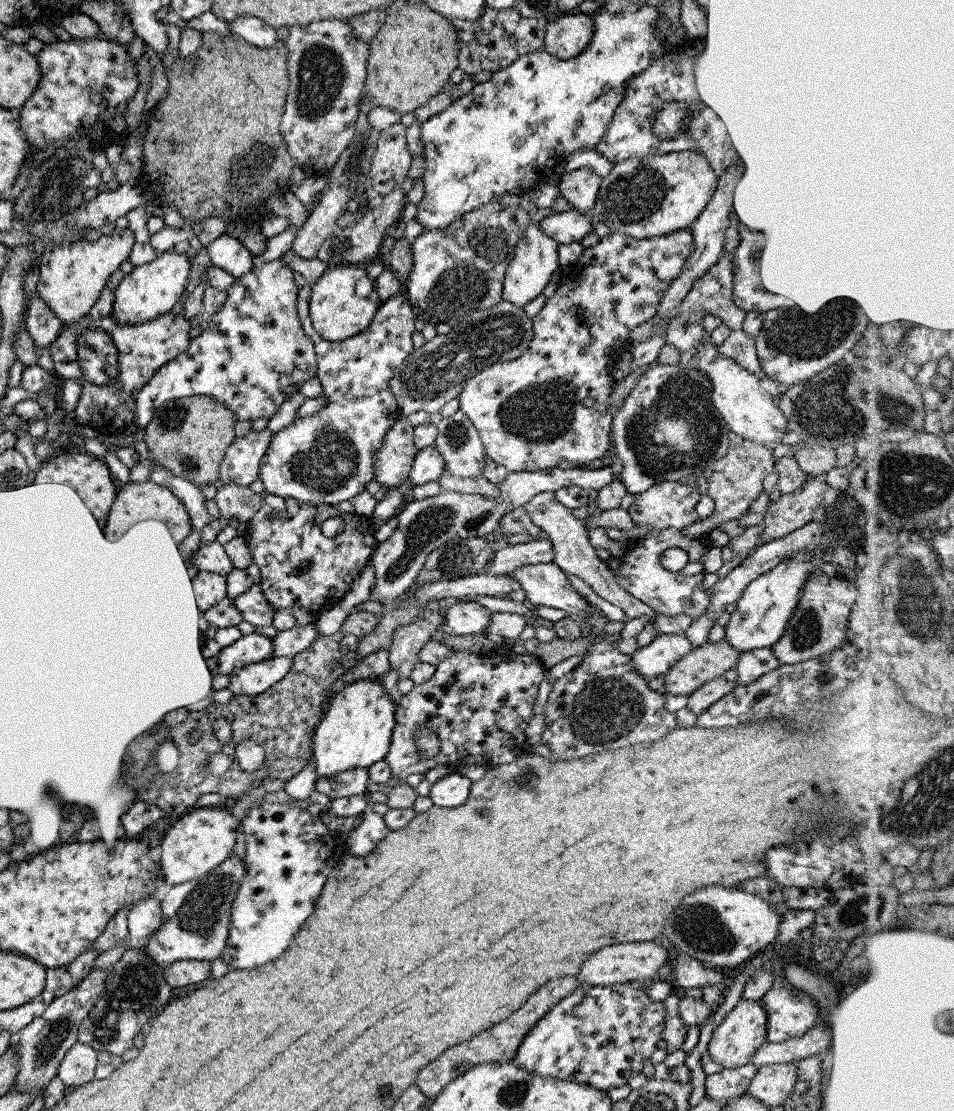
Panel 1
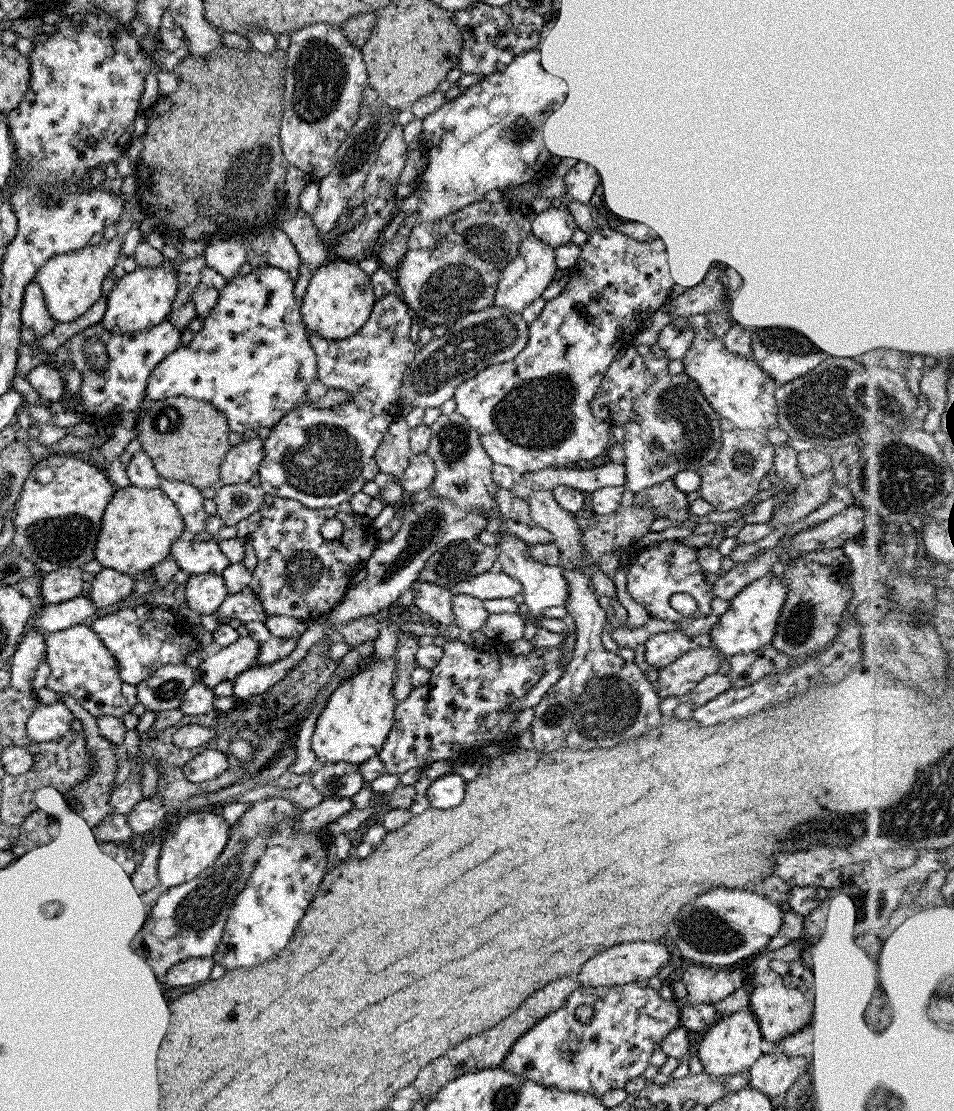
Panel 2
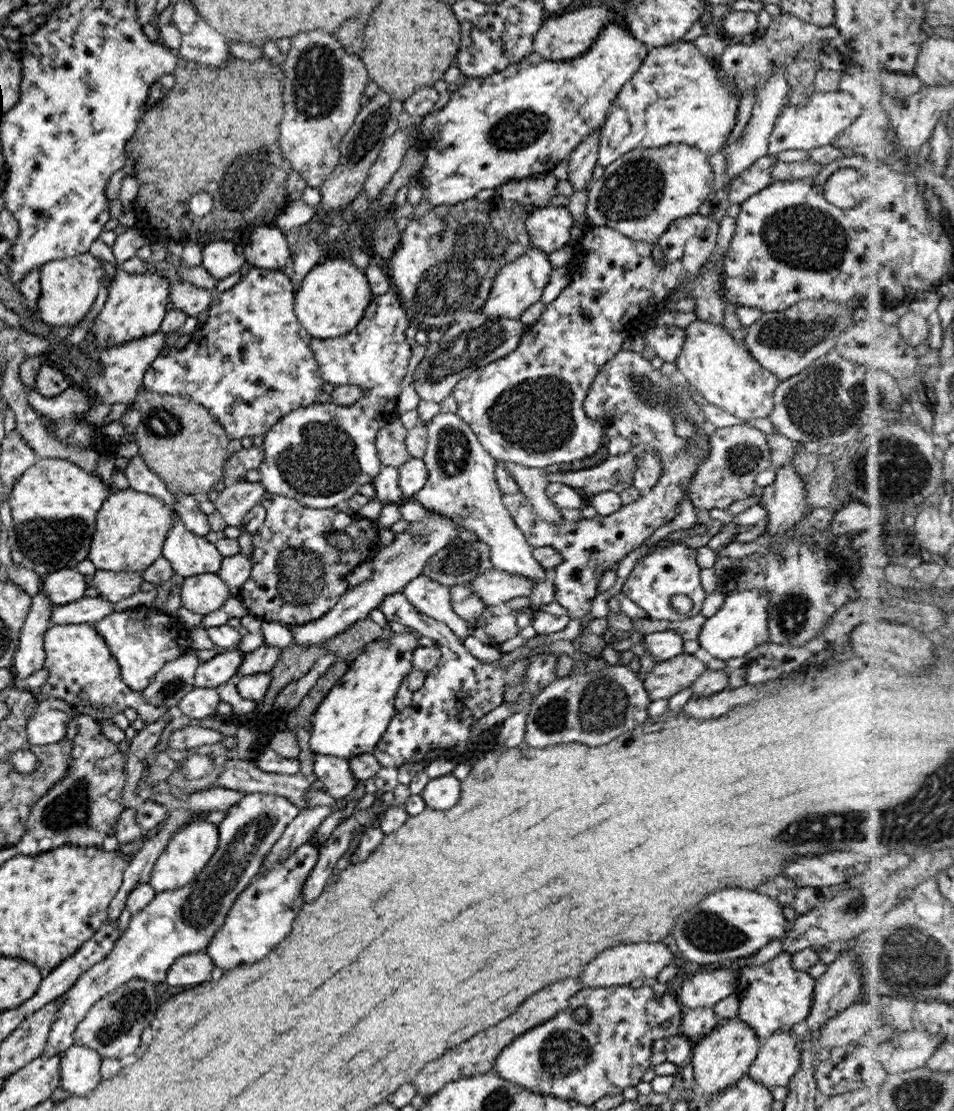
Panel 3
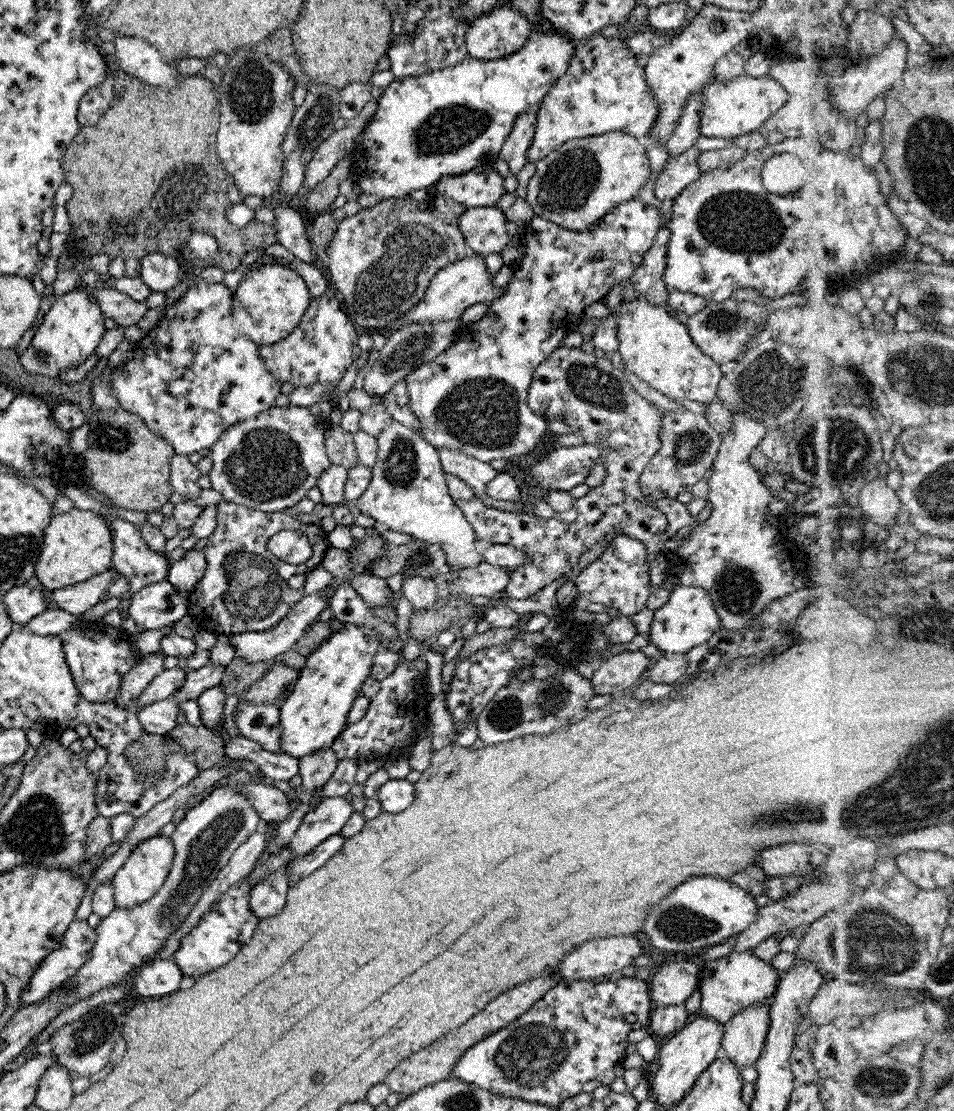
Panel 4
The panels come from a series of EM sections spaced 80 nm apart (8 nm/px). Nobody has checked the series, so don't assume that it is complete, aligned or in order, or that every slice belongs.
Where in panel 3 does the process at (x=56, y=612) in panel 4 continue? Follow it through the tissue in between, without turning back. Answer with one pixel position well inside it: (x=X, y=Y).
(x=87, y=610)

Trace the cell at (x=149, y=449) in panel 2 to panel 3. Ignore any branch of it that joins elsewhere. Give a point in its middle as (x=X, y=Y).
(x=186, y=447)

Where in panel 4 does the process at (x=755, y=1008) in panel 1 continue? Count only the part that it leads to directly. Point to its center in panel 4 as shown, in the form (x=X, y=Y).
(x=682, y=1057)

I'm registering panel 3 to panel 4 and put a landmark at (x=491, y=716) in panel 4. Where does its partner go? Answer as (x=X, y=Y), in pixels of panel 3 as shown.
(x=532, y=719)

